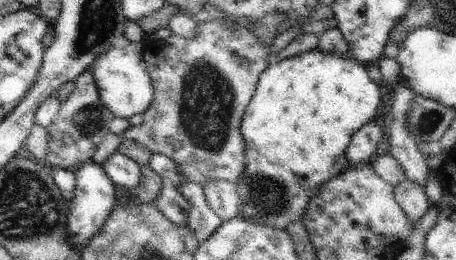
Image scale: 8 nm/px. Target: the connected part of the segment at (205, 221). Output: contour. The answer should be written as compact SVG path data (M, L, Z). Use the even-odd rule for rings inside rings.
M185 182L181 186L181 191L191 204L187 227L195 231L195 236L201 244L224 221L208 206L199 184Z

